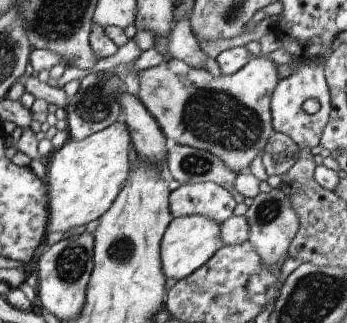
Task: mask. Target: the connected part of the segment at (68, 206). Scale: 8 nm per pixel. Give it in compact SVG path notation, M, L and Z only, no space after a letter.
M117 121L105 130L92 134L83 140L69 138L62 147L52 150L52 160L50 160L50 166L46 172L46 188L48 190L47 233L63 232L64 234L76 226L86 226L110 209L124 188L128 172L130 172L128 151L131 148L131 143L132 140L125 122Z

